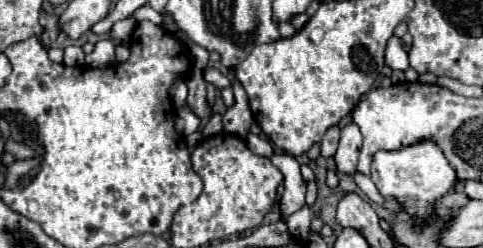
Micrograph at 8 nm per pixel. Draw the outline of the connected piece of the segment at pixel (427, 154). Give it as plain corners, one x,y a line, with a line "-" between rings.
414,144
410,148
394,150
394,152
376,152
372,160
372,182
376,184
382,196
396,196
398,200
406,200
406,206
422,204
422,210
428,208
430,202
442,198
456,184
456,172
450,168
448,160
442,156
442,150
436,144

